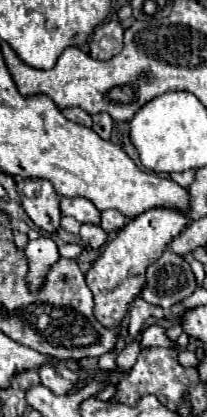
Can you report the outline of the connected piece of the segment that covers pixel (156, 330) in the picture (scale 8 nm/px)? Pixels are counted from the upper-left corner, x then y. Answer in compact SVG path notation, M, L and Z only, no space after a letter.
M153 324L149 328L145 328L143 332L143 340L141 340L141 348L149 348L149 346L165 346L165 348L173 348L177 346L173 340L167 338L165 328L161 328L159 324Z

